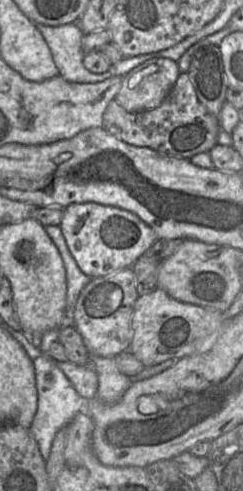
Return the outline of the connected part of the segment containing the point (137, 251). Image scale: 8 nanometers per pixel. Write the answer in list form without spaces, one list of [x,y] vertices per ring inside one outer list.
[[[74,203],[63,209],[60,228],[80,270],[89,278],[131,267],[156,241],[153,230],[132,212],[98,203]]]

